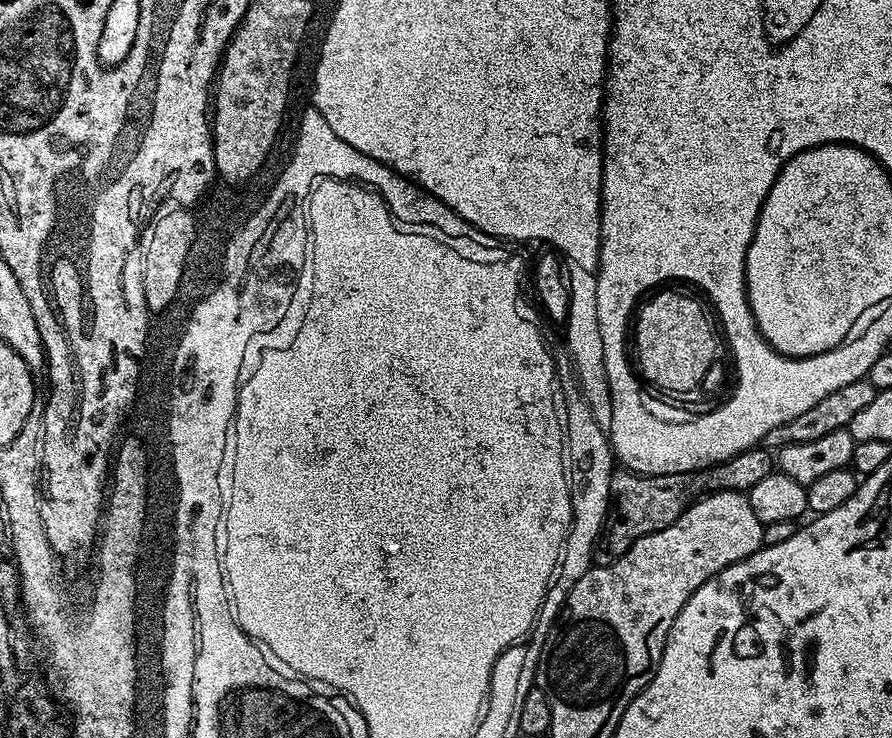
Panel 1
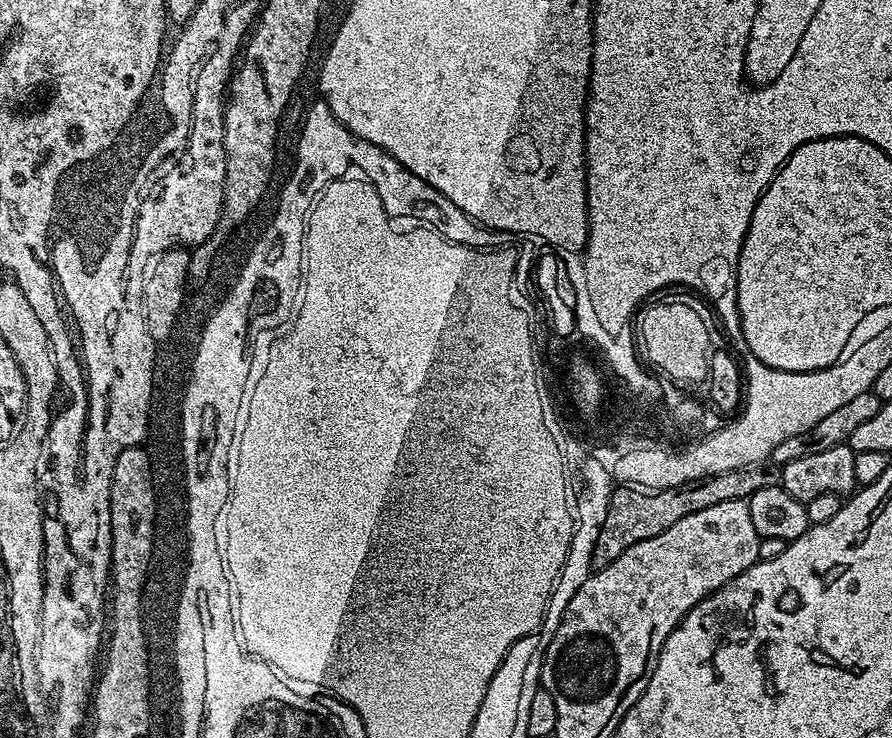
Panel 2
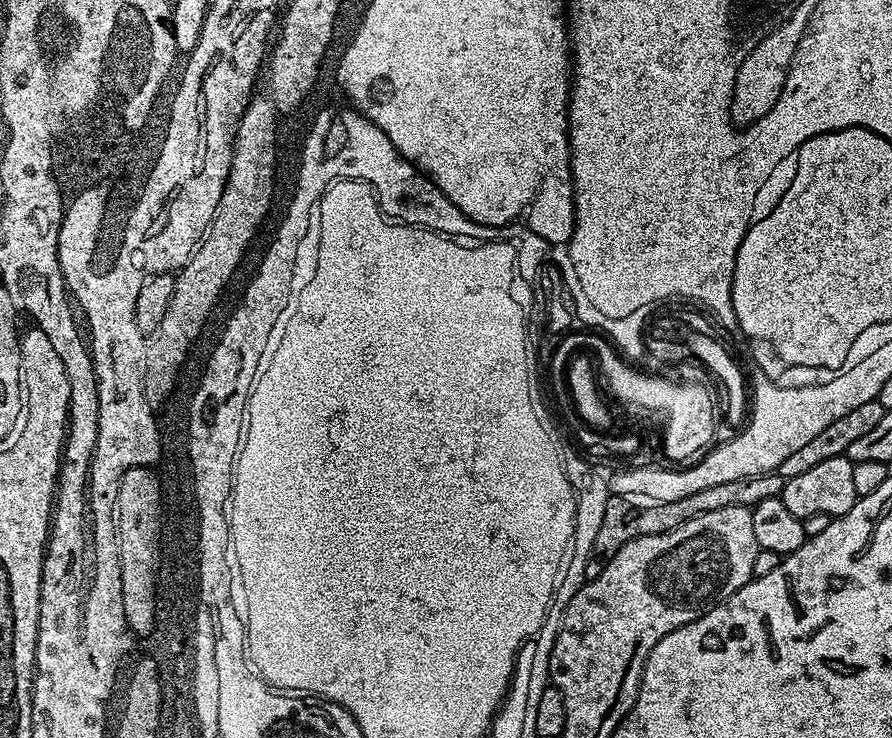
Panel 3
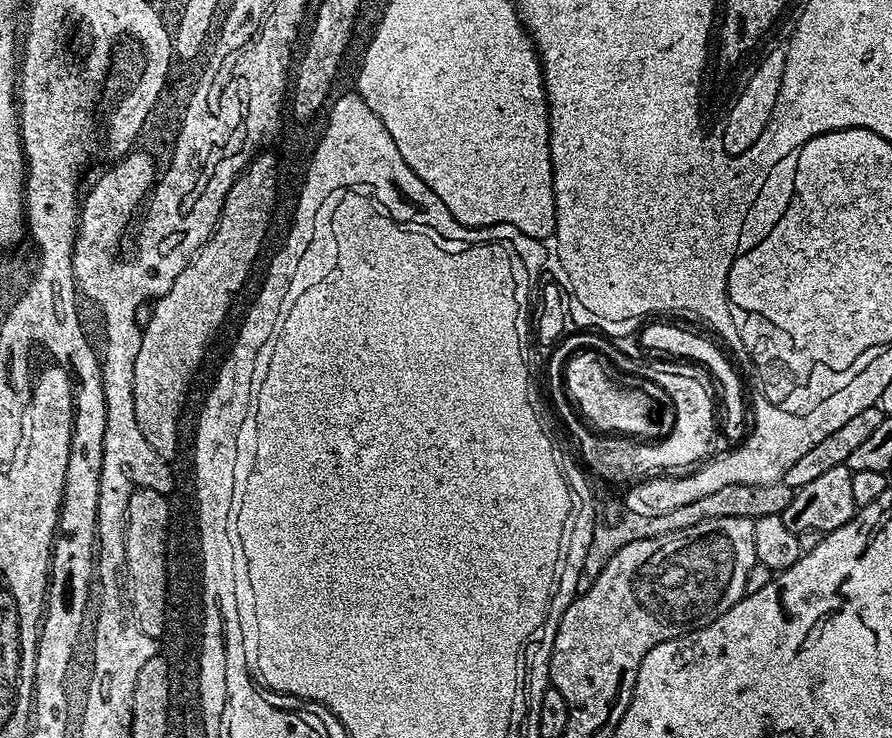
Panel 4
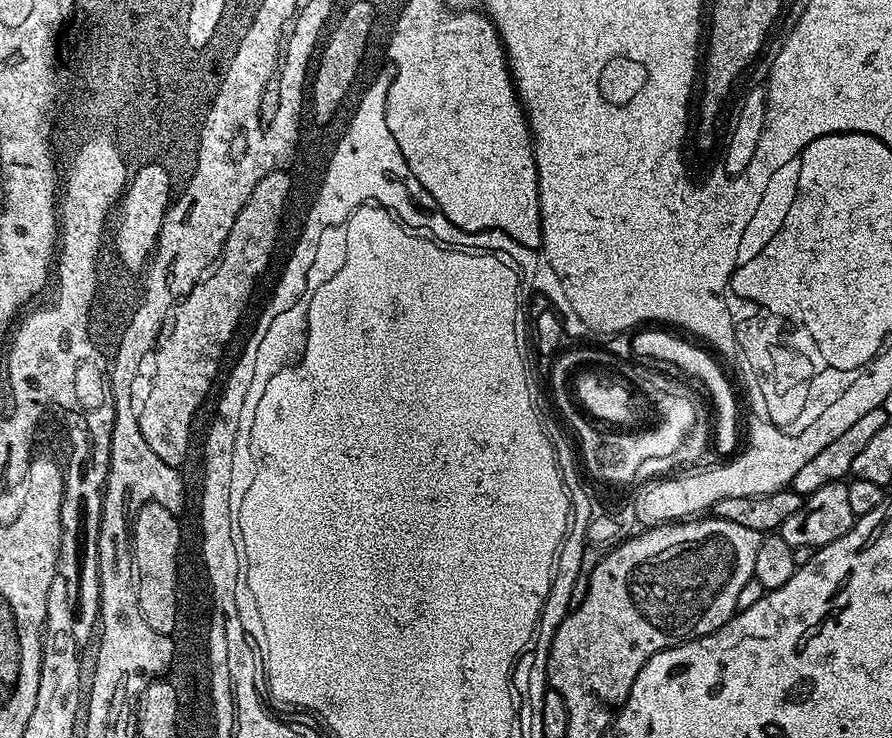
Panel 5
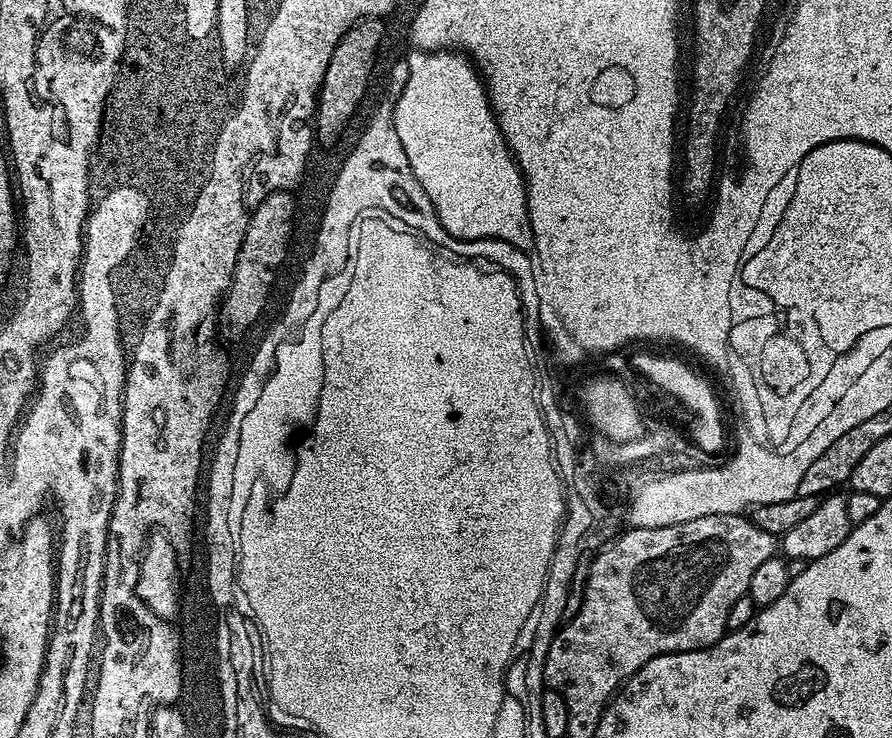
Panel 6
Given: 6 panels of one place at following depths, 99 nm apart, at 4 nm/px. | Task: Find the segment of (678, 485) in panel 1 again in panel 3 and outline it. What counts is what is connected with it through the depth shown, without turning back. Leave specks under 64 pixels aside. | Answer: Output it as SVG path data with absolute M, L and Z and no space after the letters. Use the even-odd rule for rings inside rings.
M777 474L766 476L744 476L734 482L721 482L719 486L709 486L698 494L689 494L678 502L666 502L665 504L645 503L637 506L629 497L609 495L606 502L606 510L602 514L602 526L598 526L598 534L592 543L591 559L585 567L585 581L593 580L610 558L626 546L634 538L653 536L659 532L669 532L694 517L702 514L710 514L710 510L723 510L726 506L742 506L751 508L752 505L762 502L766 498L774 498L780 495L784 488L785 479Z

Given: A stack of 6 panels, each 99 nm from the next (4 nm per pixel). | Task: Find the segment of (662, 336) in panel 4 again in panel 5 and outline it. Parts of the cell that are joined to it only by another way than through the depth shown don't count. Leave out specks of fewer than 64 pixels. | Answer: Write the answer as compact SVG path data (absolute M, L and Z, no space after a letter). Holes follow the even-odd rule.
M664 328L653 329L638 332L633 336L630 342L633 354L642 360L656 362L655 365L661 371L669 373L689 391L697 391L696 388L700 387L708 391L716 414L716 430L713 429L712 432L712 446L715 446L720 454L733 455L737 451L738 442L738 408L734 392L723 370L704 349L678 337L681 335Z

